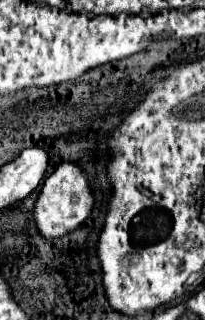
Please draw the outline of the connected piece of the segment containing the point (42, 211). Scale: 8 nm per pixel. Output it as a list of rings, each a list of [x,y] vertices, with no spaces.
[[[60,163],[56,171],[44,181],[34,205],[34,221],[44,237],[62,237],[82,225],[94,207],[94,191],[84,169],[78,163]]]

